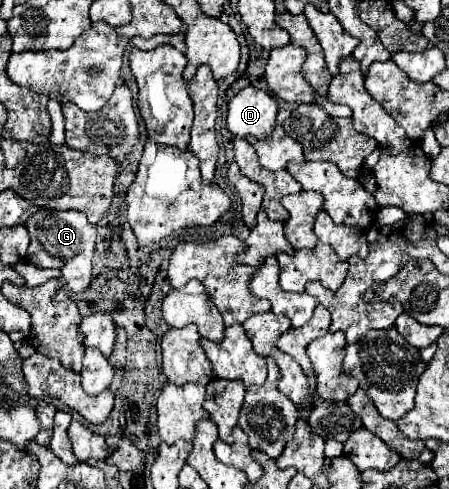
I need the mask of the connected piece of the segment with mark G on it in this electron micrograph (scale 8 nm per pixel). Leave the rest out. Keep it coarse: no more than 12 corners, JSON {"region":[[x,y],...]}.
{"region":[[40,208],[26,222],[28,262],[92,282],[96,226],[80,210]]}

